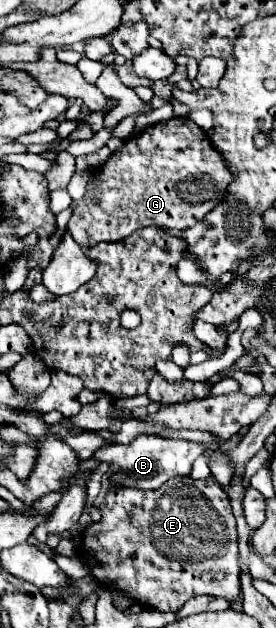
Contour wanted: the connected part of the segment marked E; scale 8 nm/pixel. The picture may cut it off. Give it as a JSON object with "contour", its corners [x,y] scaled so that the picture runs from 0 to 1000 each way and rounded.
{"contour":[[[779,761],[605,768],[569,780],[395,780],[366,803],[366,828],[301,844],[286,885],[366,933],[453,943],[482,959],[576,975],[641,975],[685,952],[757,946],[822,959],[873,955],[866,898],[859,898],[859,838],[830,790]]]}

